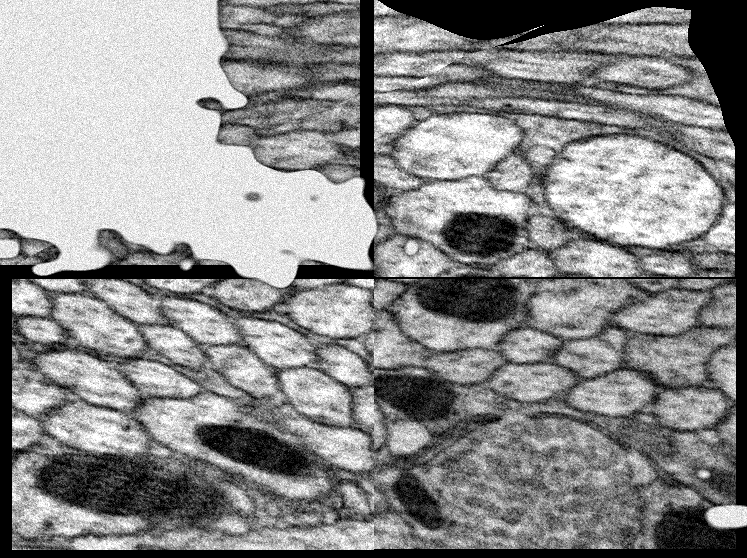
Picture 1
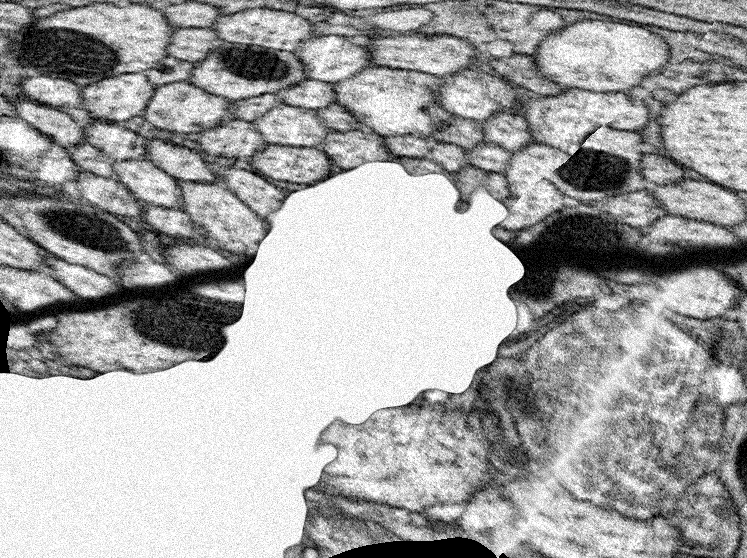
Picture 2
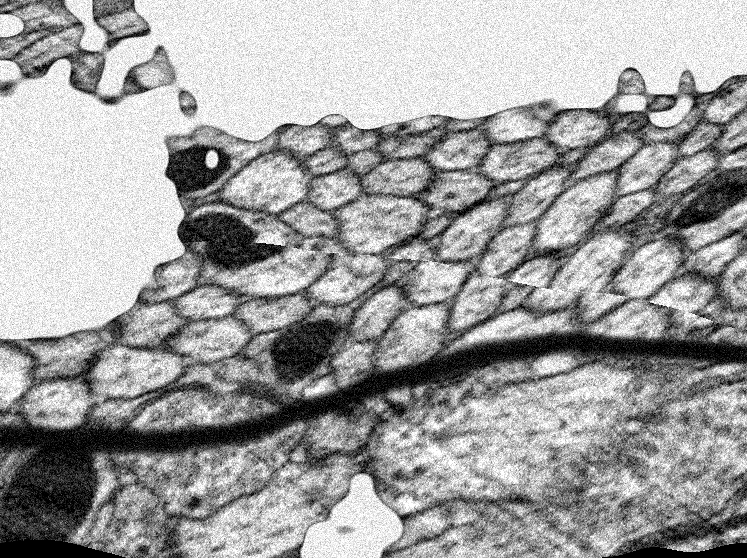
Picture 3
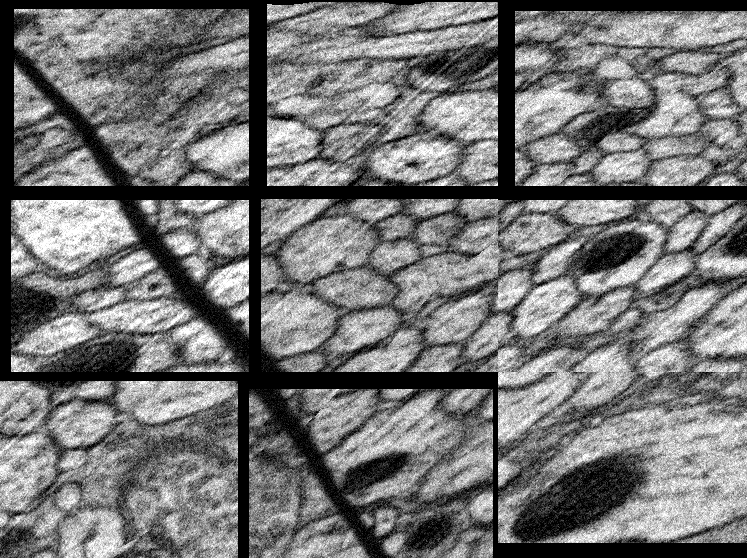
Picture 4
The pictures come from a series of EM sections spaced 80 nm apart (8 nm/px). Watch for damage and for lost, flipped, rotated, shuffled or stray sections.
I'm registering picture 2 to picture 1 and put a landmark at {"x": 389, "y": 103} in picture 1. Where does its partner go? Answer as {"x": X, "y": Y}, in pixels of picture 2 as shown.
{"x": 543, "y": 4}

